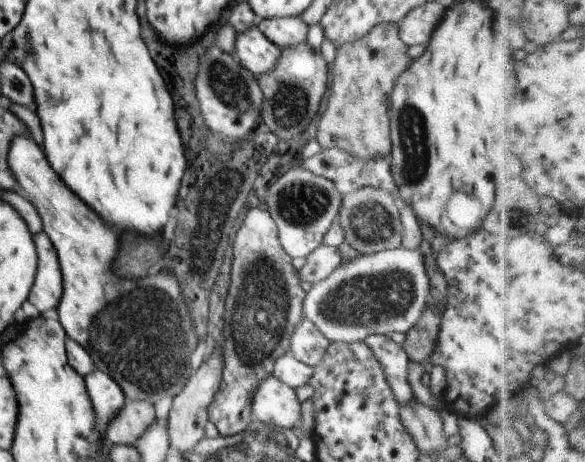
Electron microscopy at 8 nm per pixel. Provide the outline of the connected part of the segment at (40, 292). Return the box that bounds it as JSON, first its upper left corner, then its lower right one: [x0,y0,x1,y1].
[28,232,64,316]

